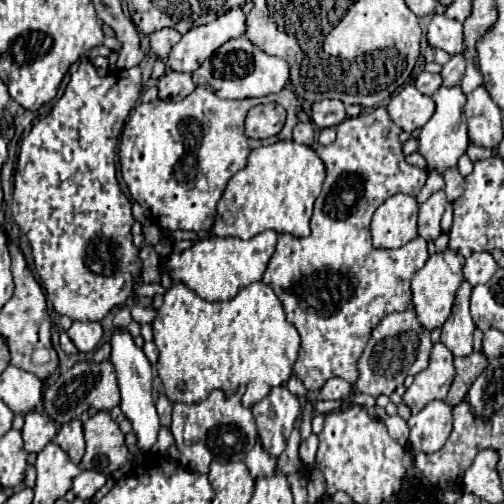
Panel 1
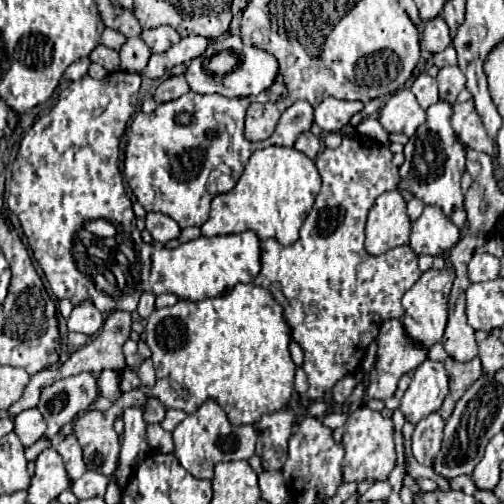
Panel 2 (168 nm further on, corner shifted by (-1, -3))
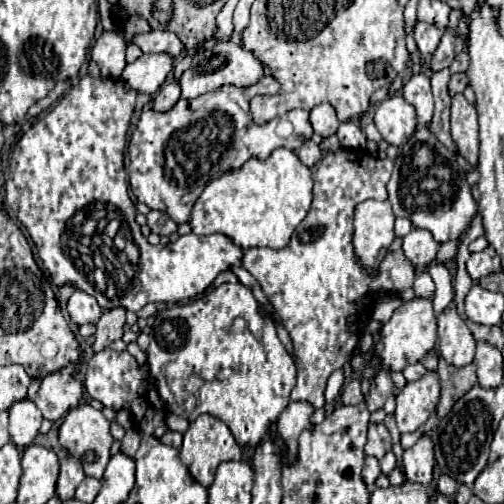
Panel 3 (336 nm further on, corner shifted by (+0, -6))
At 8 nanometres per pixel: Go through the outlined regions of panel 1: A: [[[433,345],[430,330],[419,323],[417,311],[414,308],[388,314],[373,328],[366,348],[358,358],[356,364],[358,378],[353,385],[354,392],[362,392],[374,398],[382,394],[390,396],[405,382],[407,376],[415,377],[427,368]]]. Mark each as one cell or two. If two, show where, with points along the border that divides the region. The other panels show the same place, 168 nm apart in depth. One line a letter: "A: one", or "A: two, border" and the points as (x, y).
A: one

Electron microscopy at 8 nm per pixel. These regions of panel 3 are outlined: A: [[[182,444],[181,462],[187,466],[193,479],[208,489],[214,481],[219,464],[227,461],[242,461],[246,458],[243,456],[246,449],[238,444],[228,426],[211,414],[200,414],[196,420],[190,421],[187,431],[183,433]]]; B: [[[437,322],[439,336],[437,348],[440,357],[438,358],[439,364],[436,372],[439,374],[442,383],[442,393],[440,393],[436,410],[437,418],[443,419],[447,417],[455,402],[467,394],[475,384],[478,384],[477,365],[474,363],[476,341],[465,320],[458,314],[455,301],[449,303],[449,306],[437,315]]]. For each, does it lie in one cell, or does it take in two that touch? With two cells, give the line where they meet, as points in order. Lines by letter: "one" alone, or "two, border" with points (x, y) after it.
A: one
B: two, border (440, 357), (442, 356), (456, 367), (471, 361), (473, 362)

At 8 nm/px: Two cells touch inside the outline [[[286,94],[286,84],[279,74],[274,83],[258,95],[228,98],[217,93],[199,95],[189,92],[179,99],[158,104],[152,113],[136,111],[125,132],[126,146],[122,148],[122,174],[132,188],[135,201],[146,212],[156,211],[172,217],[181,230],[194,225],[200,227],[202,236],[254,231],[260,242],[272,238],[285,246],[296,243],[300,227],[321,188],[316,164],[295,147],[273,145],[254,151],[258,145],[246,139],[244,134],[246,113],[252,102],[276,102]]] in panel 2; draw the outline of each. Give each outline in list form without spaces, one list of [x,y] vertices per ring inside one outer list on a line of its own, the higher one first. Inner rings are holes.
[[[279,74],[268,89],[264,89],[258,95],[248,97],[228,98],[217,93],[211,95],[199,95],[189,92],[179,99],[158,104],[152,113],[143,113],[139,110],[134,114],[131,125],[125,132],[126,146],[122,148],[122,160],[124,181],[133,191],[135,201],[147,211],[156,211],[172,217],[178,226],[201,227],[210,214],[210,202],[219,193],[227,193],[232,190],[245,165],[248,164],[254,149],[258,147],[246,139],[244,134],[245,118],[249,105],[252,102],[260,103],[276,102],[282,100],[287,94],[286,84]]]
[[[273,145],[258,149],[250,156],[234,188],[213,197],[208,219],[200,227],[201,235],[214,237],[254,231],[260,242],[272,238],[281,245],[293,245],[298,239],[304,219],[314,206],[321,183],[313,159],[295,147]]]

